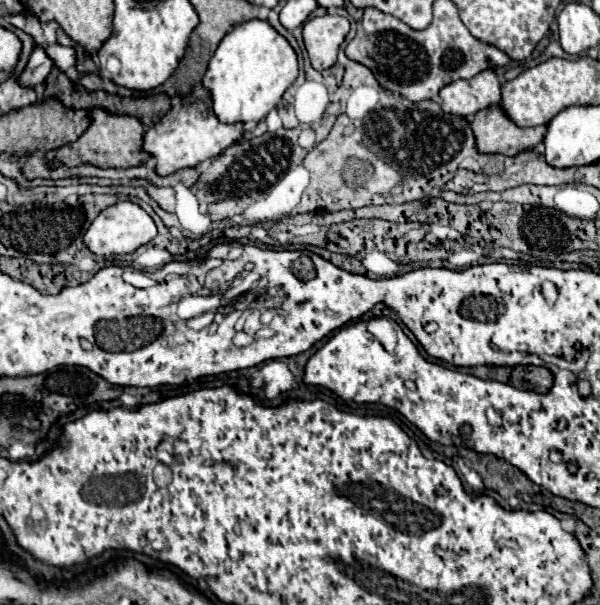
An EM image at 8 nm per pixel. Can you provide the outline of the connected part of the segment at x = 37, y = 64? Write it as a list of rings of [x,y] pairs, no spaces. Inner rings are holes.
[[[37,46],[33,50],[31,58],[29,58],[29,64],[27,64],[25,72],[19,76],[21,86],[37,86],[37,84],[41,84],[47,78],[47,74],[51,72],[51,68],[53,68],[53,60],[47,56],[45,48]]]

